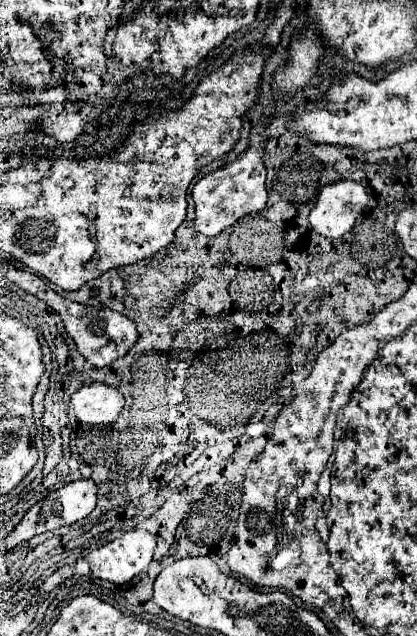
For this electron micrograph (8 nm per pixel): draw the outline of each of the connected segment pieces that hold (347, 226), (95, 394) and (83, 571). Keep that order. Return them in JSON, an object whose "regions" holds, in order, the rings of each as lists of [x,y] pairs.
{"regions":[[[[346,179],[326,185],[310,211],[310,225],[328,239],[340,239],[352,229],[356,217],[366,209],[366,203],[366,189],[356,181]]],[[[92,383],[72,395],[72,405],[80,423],[110,425],[118,419],[124,399],[116,389],[104,383]]],[[[128,531],[124,533],[120,539],[114,539],[112,543],[100,547],[98,551],[90,553],[88,557],[84,557],[80,563],[76,563],[72,567],[70,573],[74,575],[90,575],[90,577],[98,577],[116,585],[124,585],[128,583],[134,575],[140,575],[142,571],[148,569],[152,555],[154,555],[154,547],[156,547],[156,537],[148,531]]]]}

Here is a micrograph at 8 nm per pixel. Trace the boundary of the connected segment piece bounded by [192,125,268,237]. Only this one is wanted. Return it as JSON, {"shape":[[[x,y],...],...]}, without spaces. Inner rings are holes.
{"shape":[[[254,125],[250,131],[250,143],[242,157],[238,157],[234,163],[228,163],[212,173],[208,173],[204,179],[200,179],[192,189],[192,199],[196,205],[196,217],[194,227],[198,233],[206,237],[216,237],[230,225],[234,225],[240,217],[248,213],[260,211],[266,201],[266,167],[264,167],[264,151],[266,151],[266,131],[264,125]]]}

